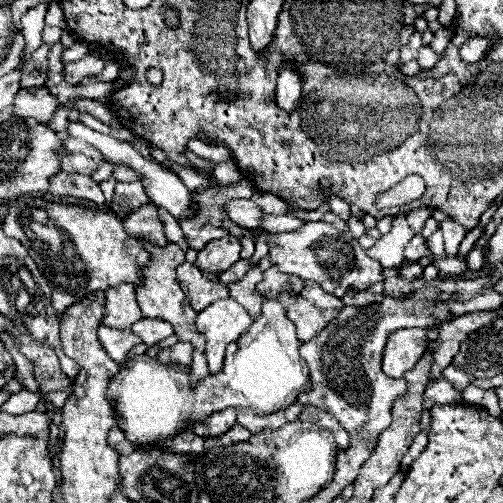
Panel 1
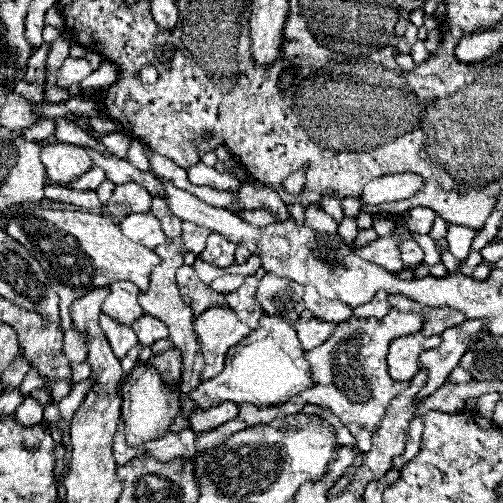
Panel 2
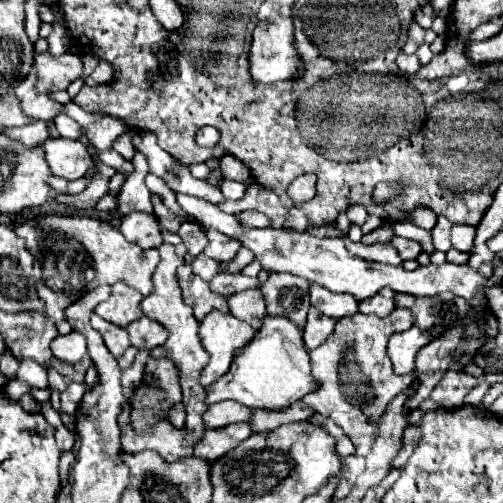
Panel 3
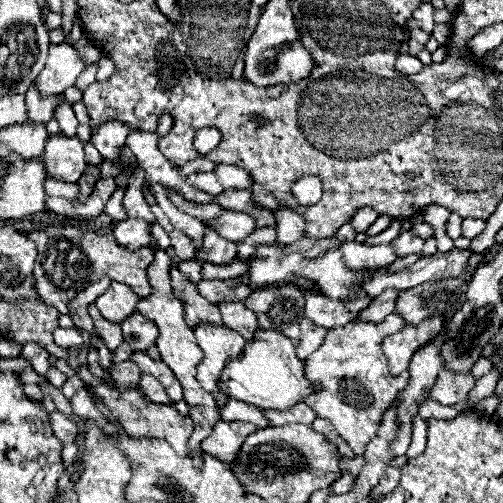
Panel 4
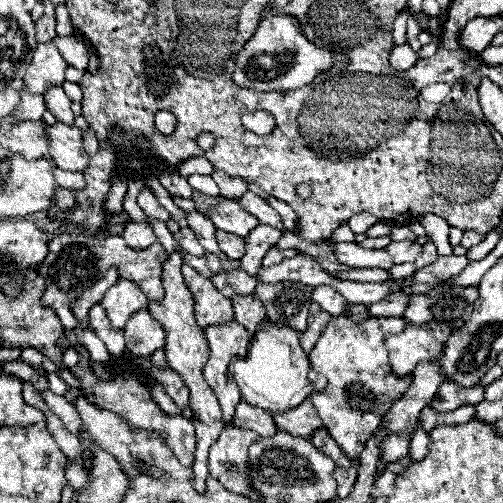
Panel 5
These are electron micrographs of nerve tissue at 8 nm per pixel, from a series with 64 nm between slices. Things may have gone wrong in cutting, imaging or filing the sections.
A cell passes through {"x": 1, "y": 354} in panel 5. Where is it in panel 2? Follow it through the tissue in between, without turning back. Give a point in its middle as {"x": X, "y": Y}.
{"x": 13, "y": 377}

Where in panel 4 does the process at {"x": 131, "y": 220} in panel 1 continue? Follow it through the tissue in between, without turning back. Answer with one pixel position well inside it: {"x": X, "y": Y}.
{"x": 134, "y": 234}

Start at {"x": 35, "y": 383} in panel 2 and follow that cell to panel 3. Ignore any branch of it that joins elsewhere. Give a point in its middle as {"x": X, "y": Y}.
{"x": 31, "y": 371}

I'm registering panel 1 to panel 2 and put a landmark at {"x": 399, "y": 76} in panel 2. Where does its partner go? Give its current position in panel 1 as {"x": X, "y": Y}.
{"x": 403, "y": 80}

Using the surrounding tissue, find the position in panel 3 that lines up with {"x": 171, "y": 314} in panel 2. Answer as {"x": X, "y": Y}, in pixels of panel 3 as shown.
{"x": 172, "y": 315}

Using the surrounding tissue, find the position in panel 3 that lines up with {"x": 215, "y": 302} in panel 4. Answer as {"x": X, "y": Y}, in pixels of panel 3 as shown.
{"x": 225, "y": 298}

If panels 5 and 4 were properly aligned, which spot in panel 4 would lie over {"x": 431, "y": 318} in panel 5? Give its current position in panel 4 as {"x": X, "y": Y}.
{"x": 422, "y": 313}

